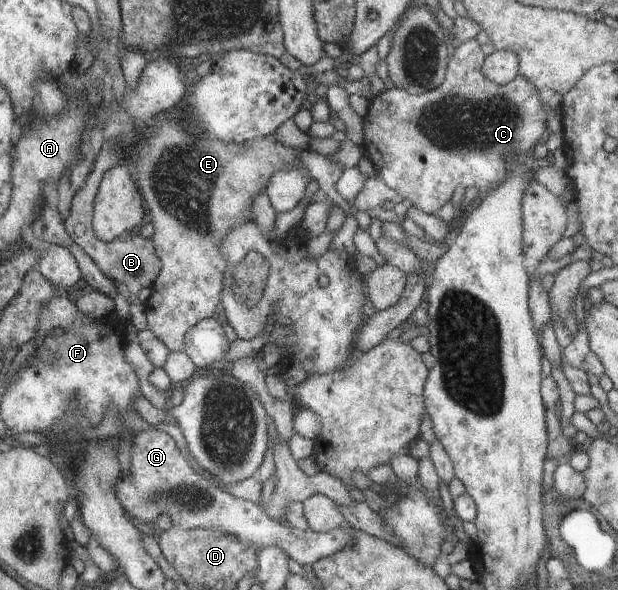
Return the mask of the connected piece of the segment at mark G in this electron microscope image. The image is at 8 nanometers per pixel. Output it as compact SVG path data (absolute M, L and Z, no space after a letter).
M157 428L135 434L132 442L129 476L120 474L114 484L114 491L124 512L139 522L153 526L155 530L157 518L162 513L168 513L173 526L181 526L185 530L219 528L225 534L233 534L239 542L259 550L267 546L277 546L287 557L303 567L347 546L353 546L355 542L353 536L358 530L348 523L330 532L319 533L311 530L301 532L286 523L280 525L271 520L258 505L225 493L211 479L195 474L193 467L181 455L175 440Z

